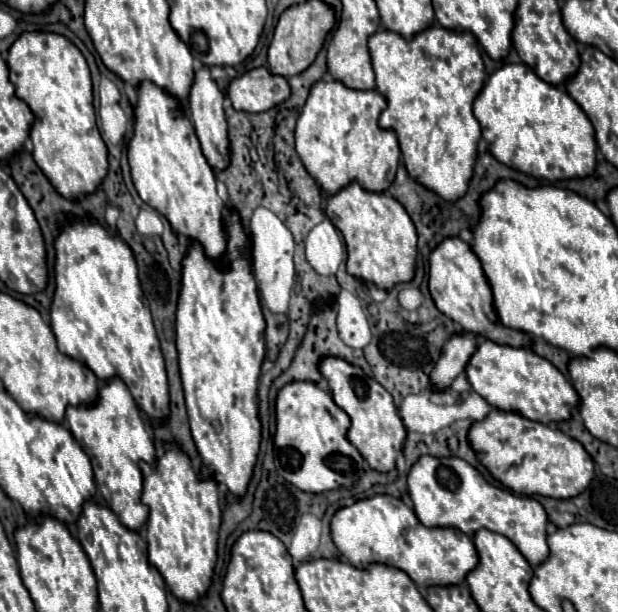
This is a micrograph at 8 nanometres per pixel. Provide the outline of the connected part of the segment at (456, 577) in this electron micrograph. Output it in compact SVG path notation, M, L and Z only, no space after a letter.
M391 495L365 497L337 509L331 519L331 537L353 567L385 563L405 571L419 587L459 585L479 561L469 535L455 527L425 527L401 499Z

